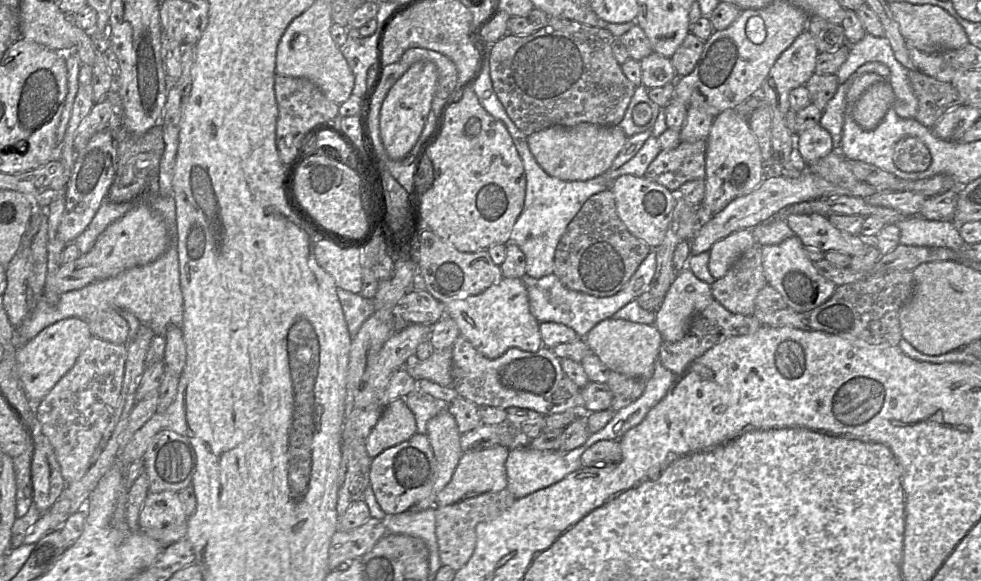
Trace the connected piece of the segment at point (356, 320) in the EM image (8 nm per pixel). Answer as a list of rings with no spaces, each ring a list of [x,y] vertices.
[[[338,287],[336,294],[343,310],[348,332],[353,338],[363,322],[375,311],[374,301]]]

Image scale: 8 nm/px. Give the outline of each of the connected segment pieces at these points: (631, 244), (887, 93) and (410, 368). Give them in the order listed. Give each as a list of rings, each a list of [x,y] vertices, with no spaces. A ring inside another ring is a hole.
[[[606,190],[588,198],[569,223],[555,251],[554,274],[569,289],[597,297],[619,292],[652,251],[633,236],[618,216],[614,194]]]
[[[888,80],[873,84],[856,102],[855,122],[866,131],[875,129],[893,106],[895,94]]]
[[[452,349],[434,350],[432,355],[419,360],[415,355],[411,355],[405,362],[403,369],[415,381],[426,379],[441,386],[451,386],[452,384]]]

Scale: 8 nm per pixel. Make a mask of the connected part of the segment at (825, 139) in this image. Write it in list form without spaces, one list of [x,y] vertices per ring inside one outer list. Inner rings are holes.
[[[820,123],[799,133],[795,141],[807,165],[811,165],[835,150],[830,133]]]

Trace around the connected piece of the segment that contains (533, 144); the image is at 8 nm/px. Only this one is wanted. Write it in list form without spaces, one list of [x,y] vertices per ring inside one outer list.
[[[580,123],[573,127],[552,126],[527,136],[531,153],[540,167],[550,176],[564,181],[586,181],[611,169],[628,137],[617,126]]]

